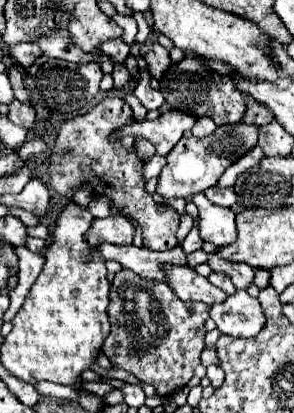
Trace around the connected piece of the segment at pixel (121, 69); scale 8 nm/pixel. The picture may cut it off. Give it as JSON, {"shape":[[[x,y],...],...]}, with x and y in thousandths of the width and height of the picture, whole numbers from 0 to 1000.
{"shape":[[[391,160],[391,169],[384,169],[378,184],[384,184],[384,194],[391,194],[391,213],[398,213],[398,218],[425,213],[432,199],[439,199],[439,174],[432,174],[425,160]]]}

